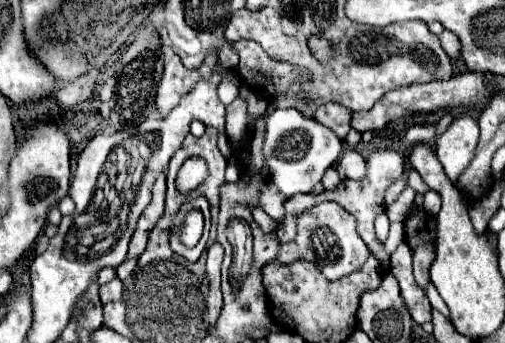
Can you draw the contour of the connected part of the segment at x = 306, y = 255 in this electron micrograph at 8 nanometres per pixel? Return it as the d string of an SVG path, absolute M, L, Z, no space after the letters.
M318 203L300 215L296 239L280 245L276 260L280 263L294 263L298 259L312 261L318 265L326 279L340 279L348 273L362 269L368 257L370 251L356 231L354 217L338 203Z

